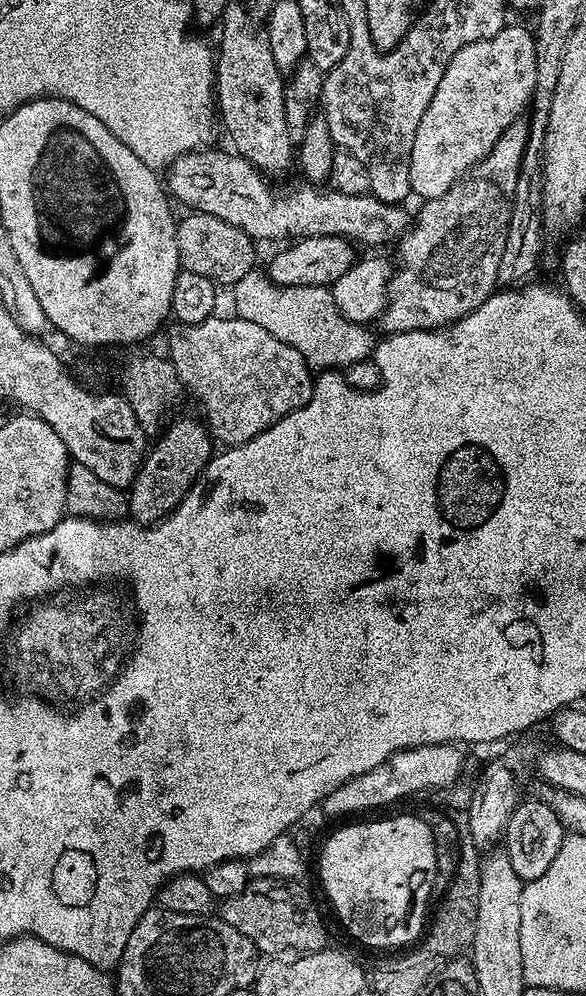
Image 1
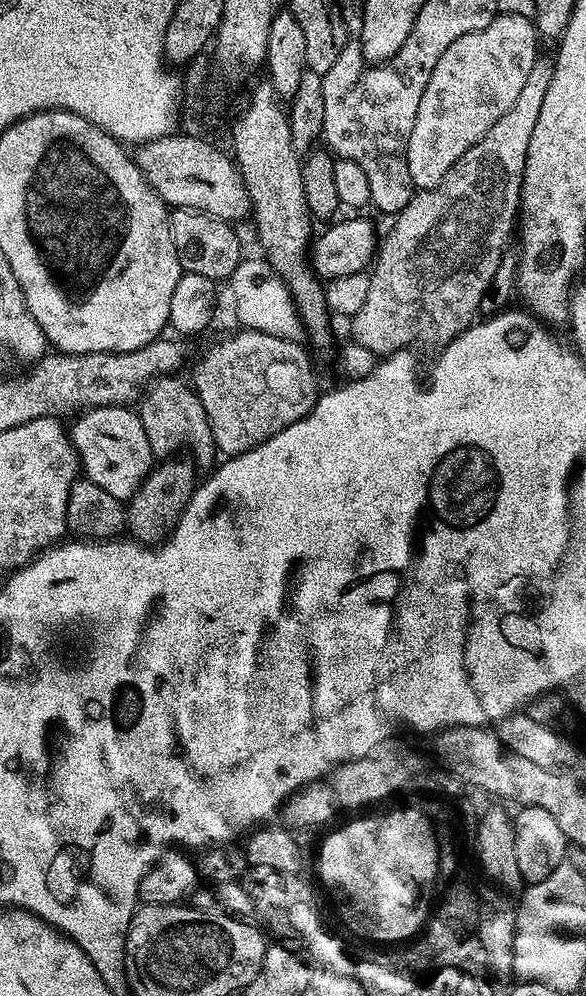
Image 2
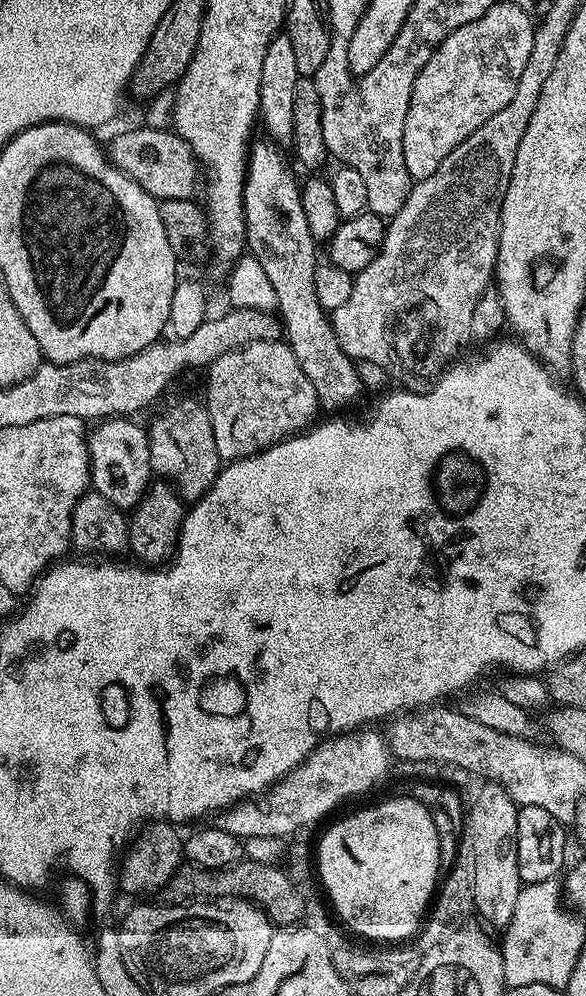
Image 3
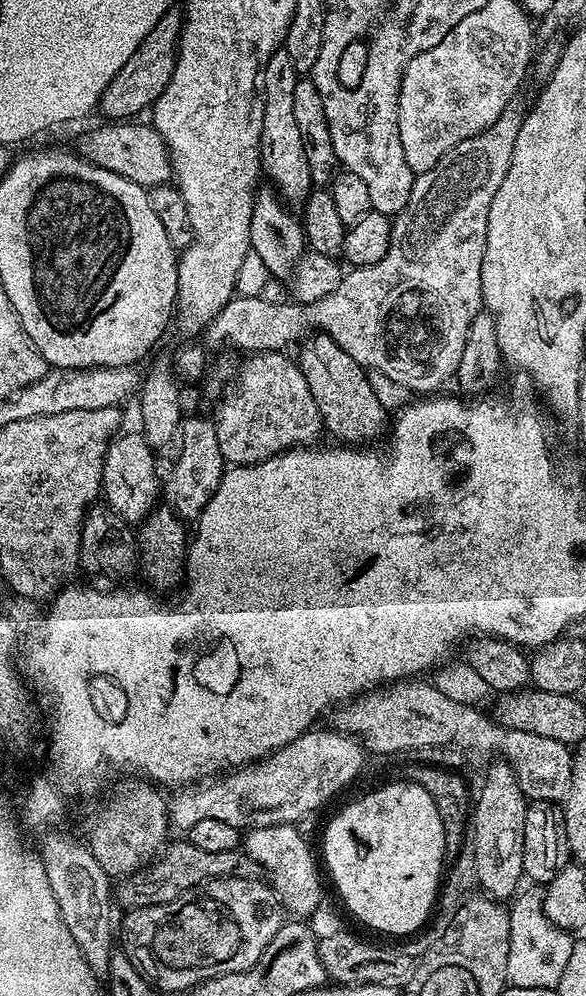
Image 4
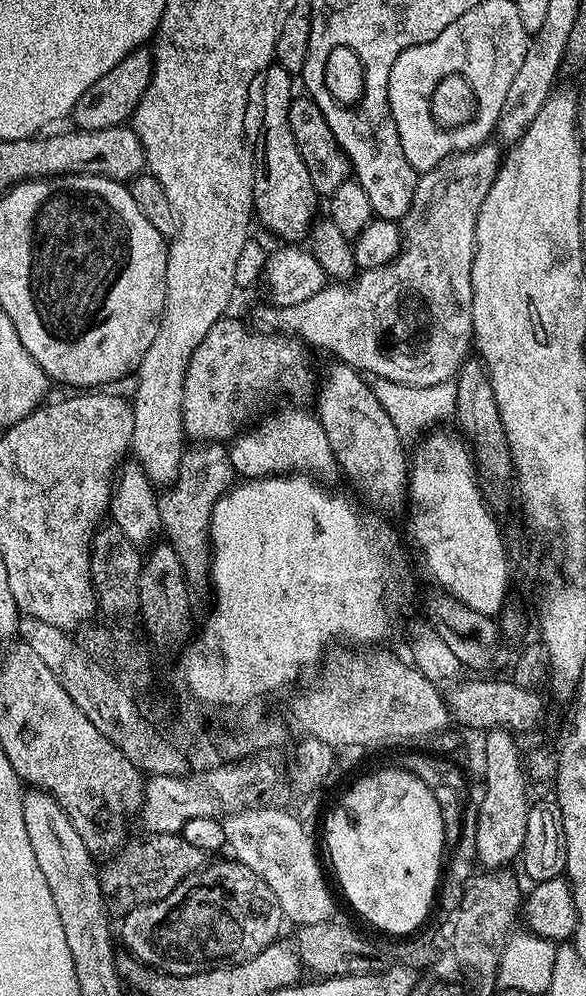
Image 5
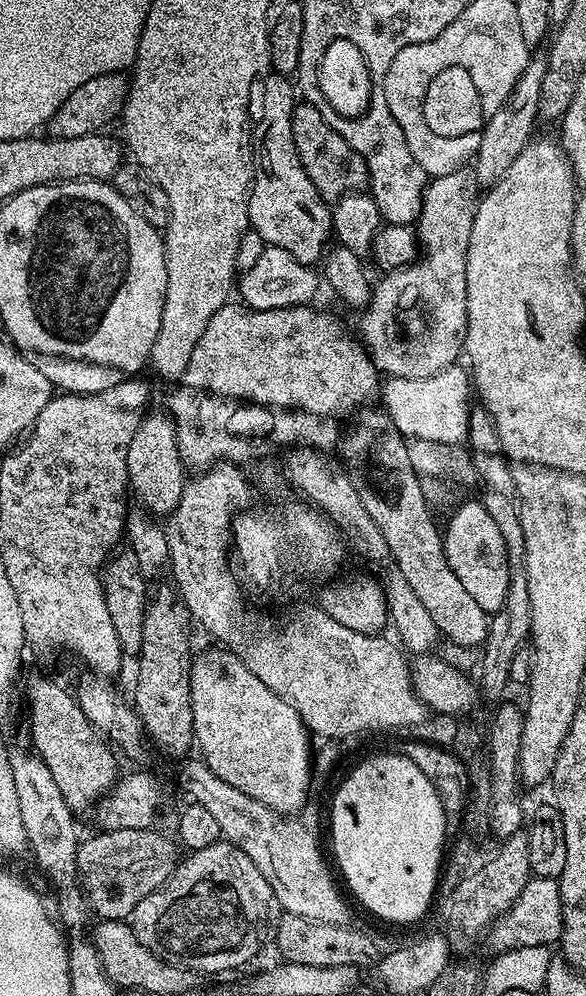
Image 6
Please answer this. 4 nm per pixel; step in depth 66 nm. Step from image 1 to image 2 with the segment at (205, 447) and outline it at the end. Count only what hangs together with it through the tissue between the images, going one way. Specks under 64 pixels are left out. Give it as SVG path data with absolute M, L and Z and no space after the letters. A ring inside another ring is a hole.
M180 458L161 459L126 502L126 532L139 544L154 545L166 540L190 502L198 483L197 469L191 459L176 459Z

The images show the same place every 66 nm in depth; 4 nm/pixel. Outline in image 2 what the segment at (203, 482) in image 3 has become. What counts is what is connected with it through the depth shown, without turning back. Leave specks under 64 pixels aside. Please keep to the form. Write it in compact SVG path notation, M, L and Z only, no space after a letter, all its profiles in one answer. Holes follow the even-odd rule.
M161 374L144 389L139 401L140 421L146 429L146 439L150 442L153 457L168 458L179 448L189 448L191 459L201 469L211 469L218 453L214 434L210 430L210 422L206 418L206 410L202 410L202 402L196 389L180 381L176 374Z

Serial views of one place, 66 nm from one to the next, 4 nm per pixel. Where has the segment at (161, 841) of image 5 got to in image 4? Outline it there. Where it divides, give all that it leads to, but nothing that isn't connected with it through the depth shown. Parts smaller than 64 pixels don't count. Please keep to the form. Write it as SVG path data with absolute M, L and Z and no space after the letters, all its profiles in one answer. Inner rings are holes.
M180 838L177 844L169 843L157 855L151 864L143 870L123 877L115 889L114 896L117 901L125 904L125 909L145 908L151 904L165 904L174 902L183 892L190 892L199 888L201 884L215 880L220 876L246 876L256 878L261 875L262 869L255 864L243 851L223 852L210 854L206 850L198 850L198 846L189 844L187 839Z

